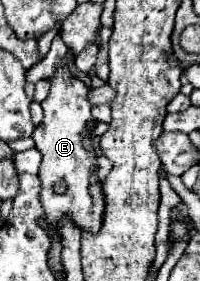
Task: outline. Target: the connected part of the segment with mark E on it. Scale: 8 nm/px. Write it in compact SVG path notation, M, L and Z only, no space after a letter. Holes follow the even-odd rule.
M69 51L59 63L55 73L49 77L51 89L47 99L41 103L43 107L43 121L33 131L33 141L37 151L43 155L39 177L43 183L41 189L41 203L47 211L47 223L55 229L61 215L71 215L73 221L91 233L101 229L103 221L103 191L101 183L97 181L97 151L93 147L95 139L91 137L91 129L95 127L95 119L91 117L91 105L87 103L87 85L77 79L69 71L69 59L73 53ZM57 181L67 183L67 191L63 195L53 193Z

